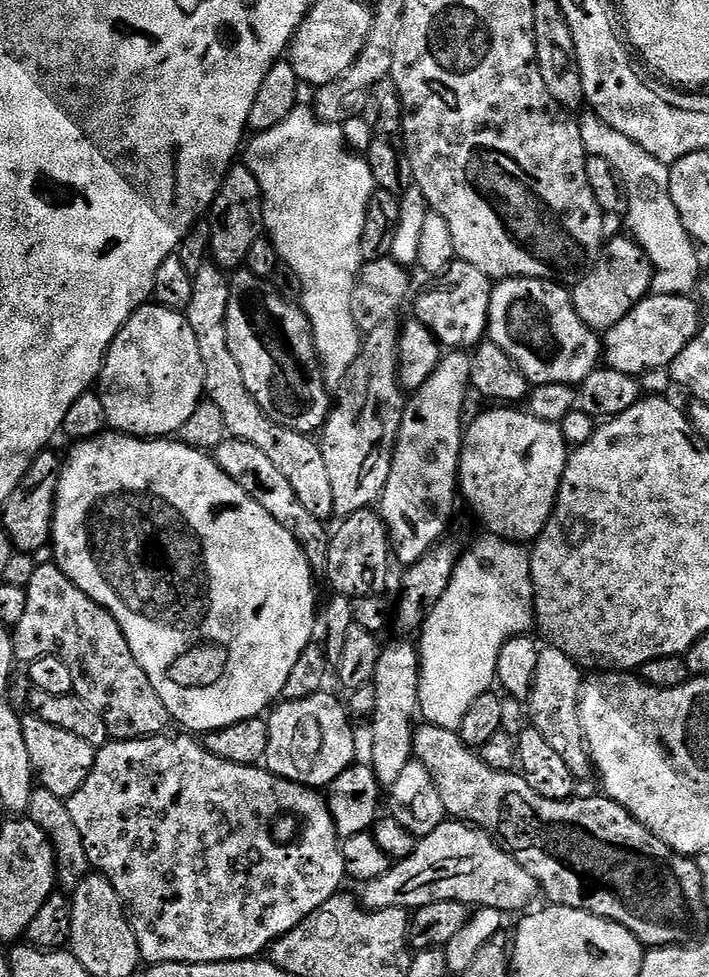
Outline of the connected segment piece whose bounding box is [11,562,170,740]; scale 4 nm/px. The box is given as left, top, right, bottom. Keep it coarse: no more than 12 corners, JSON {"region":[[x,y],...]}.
{"region":[[36,566],[12,654],[57,656],[109,737],[170,717],[122,626]]}

